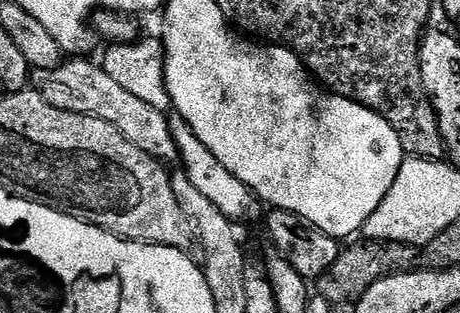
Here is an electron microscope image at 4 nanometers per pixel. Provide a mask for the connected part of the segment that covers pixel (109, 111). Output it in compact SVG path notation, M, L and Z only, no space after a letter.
M75 56L70 60L60 61L52 70L35 70L33 74L34 89L53 108L61 108L69 112L77 112L85 116L93 116L113 124L129 144L141 148L150 158L164 164L178 163L179 150L170 132L168 115L150 104L145 104L138 97L112 79L98 61L87 62L86 57Z

